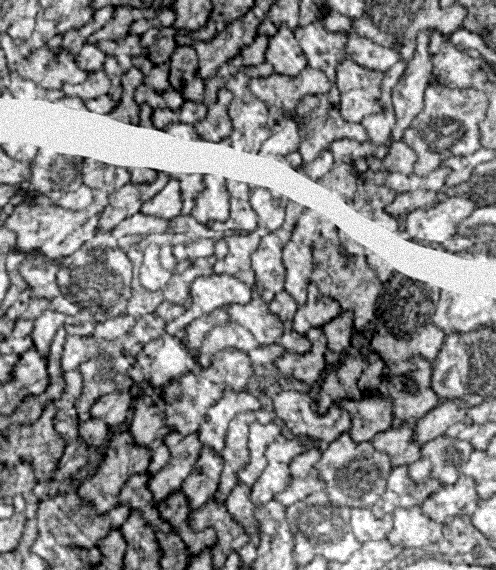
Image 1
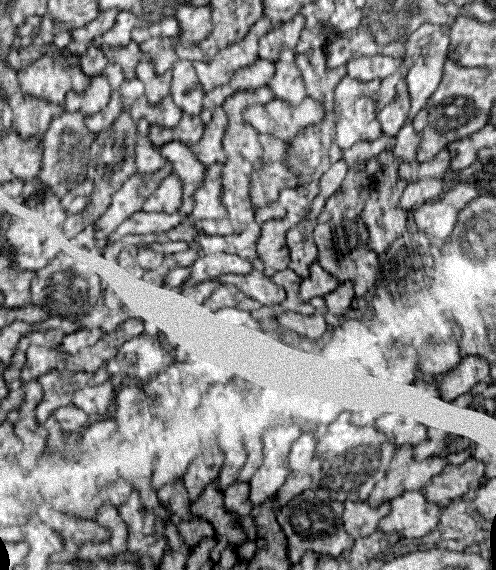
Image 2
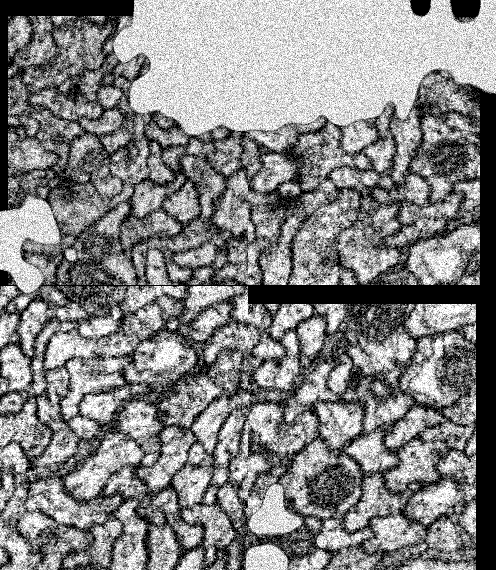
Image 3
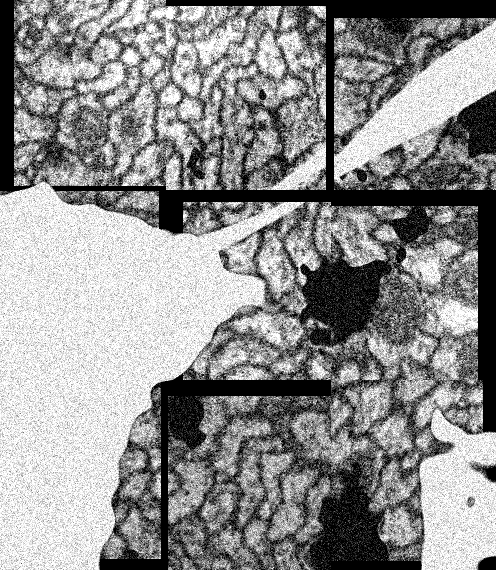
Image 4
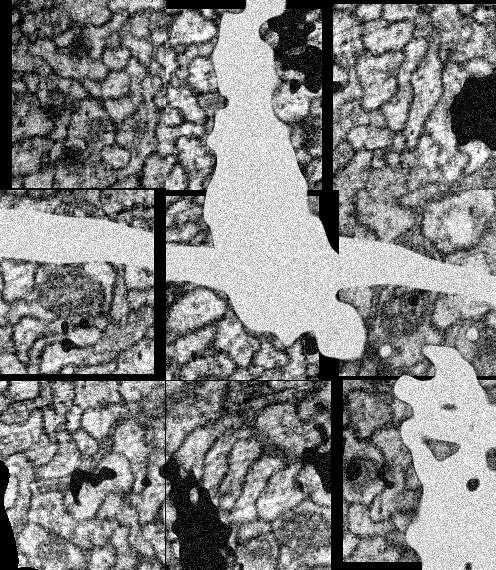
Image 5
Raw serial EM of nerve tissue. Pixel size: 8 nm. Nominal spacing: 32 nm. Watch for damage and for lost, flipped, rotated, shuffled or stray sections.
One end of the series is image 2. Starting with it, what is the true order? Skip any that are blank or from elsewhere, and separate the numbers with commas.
2, 4, 1, 3, 5

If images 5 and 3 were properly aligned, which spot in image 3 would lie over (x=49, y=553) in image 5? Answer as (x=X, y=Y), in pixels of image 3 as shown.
(x=48, y=540)

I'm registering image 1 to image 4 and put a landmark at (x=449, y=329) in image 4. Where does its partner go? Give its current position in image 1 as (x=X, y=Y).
(x=459, y=319)

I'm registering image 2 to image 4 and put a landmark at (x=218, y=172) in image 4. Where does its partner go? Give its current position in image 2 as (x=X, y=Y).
(x=223, y=195)

